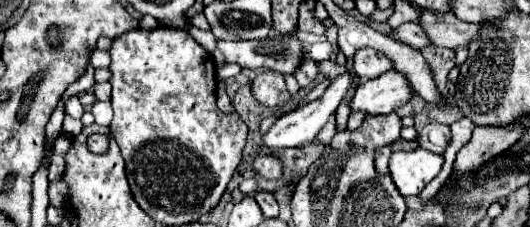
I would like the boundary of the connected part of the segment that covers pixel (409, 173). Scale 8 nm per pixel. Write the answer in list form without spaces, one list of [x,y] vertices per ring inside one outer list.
[[[417,148],[413,152],[393,152],[389,160],[391,178],[401,196],[419,196],[421,190],[441,172],[443,156]]]

